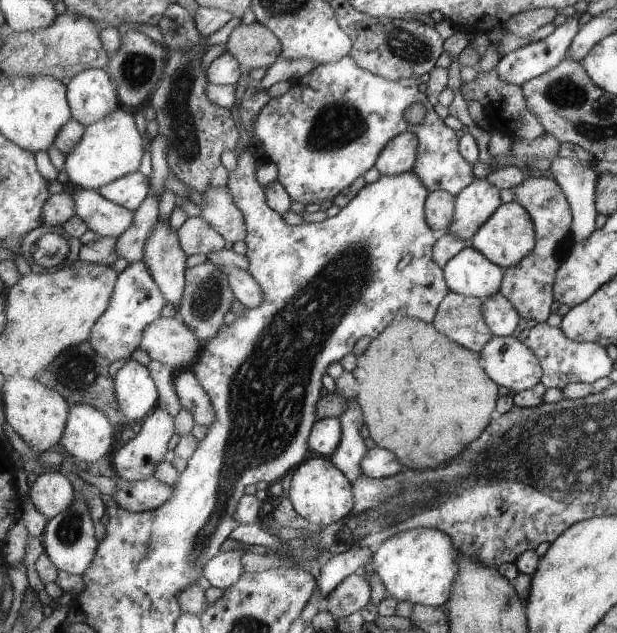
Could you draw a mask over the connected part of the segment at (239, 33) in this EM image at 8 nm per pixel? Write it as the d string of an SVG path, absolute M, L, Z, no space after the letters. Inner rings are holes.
M256 21L247 25L238 24L228 37L226 49L241 63L243 77L238 88L246 93L248 87L254 84L248 71L258 67L267 69L276 63L282 53L282 42L269 27Z

